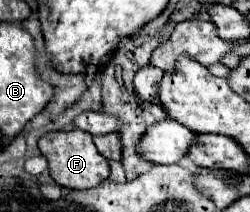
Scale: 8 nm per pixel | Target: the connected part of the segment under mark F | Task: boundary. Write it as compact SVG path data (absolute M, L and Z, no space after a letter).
M78 129L50 131L38 141L38 147L40 147L42 155L48 159L52 179L62 187L68 187L68 189L92 189L92 187L100 185L102 181L106 181L108 175L110 175L108 161L96 151L92 135L88 135L86 131L78 131Z

